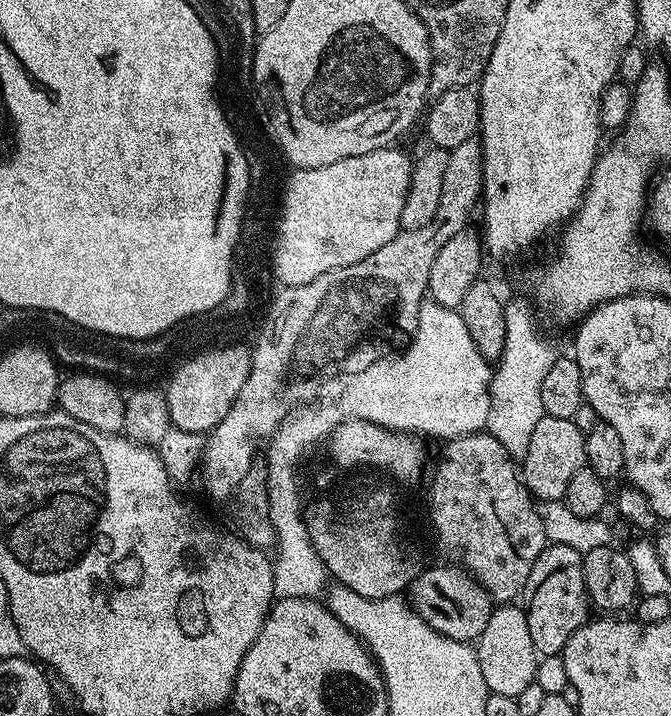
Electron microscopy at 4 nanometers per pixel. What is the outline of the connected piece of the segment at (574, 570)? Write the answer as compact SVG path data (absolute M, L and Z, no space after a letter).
M549 543L542 554L538 554L530 570L528 585L523 591L528 601L523 601L522 607L526 614L526 626L530 626L530 638L534 638L534 646L541 657L563 653L570 634L574 634L574 630L590 619L590 601L584 585L583 565L584 558L578 550Z

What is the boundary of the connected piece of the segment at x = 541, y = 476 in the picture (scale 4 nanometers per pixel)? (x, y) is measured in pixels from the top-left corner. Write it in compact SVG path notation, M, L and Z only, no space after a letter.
M544 415L538 426L534 426L522 459L522 479L524 487L537 501L563 501L566 486L570 486L570 478L574 478L574 474L578 474L578 470L586 464L585 435L582 430L578 430L578 426L574 426L572 419Z

